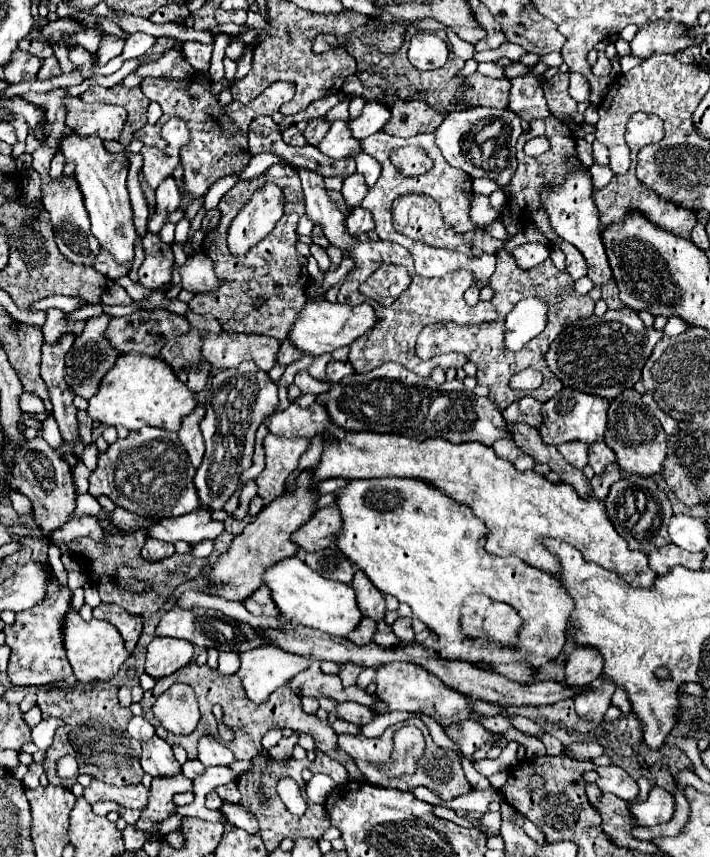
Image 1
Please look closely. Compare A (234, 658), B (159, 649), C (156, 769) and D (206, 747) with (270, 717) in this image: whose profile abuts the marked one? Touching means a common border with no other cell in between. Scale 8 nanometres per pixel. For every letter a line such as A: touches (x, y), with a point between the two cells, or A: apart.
A: touches (225, 673)
B: touches (175, 671)
C: touches (164, 739)
D: touches (200, 738)

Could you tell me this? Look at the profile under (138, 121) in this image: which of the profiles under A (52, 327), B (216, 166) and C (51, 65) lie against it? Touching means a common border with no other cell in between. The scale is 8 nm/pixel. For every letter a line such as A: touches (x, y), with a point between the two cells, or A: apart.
A: apart
B: touches (145, 94)
C: apart

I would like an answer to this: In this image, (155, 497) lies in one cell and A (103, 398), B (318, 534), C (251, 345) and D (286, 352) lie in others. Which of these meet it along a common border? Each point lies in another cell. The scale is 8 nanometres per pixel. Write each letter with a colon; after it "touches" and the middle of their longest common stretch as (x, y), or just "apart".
A: touches (154, 427)
B: apart
C: apart
D: apart

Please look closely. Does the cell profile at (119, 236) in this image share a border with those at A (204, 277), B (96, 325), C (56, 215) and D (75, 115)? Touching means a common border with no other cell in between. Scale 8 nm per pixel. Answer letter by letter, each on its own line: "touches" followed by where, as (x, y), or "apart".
A: apart
B: apart
C: touches (87, 212)
D: touches (88, 134)

